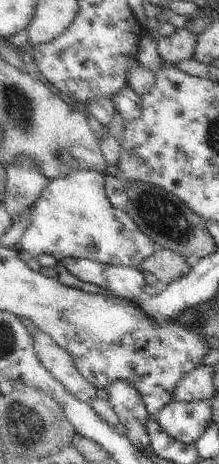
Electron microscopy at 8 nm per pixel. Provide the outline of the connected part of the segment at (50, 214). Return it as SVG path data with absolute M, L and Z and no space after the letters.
M98 169L76 171L68 177L55 179L40 196L33 215L34 223L21 231L18 239L23 249L34 257L48 253L58 261L86 258L141 269L156 253L154 239L127 210L114 207L106 193L106 177Z

